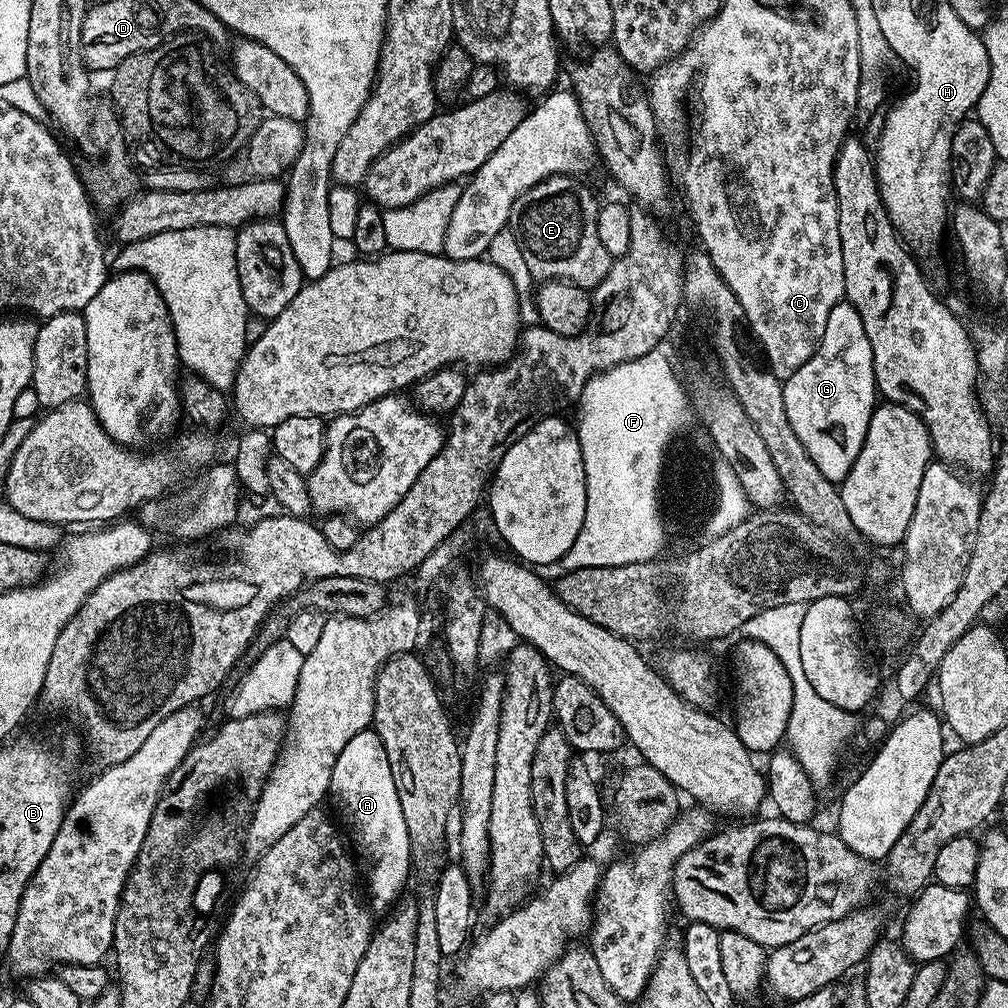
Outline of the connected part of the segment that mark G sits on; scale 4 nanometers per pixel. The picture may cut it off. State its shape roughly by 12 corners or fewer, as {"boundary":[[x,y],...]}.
{"boundary":[[853,304],[783,381],[798,442],[844,481],[878,403]]}

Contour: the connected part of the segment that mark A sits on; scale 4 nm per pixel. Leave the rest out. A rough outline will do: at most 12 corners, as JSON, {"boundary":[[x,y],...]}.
{"boundary":[[374,730],[346,742],[330,804],[384,908],[414,862]]}

